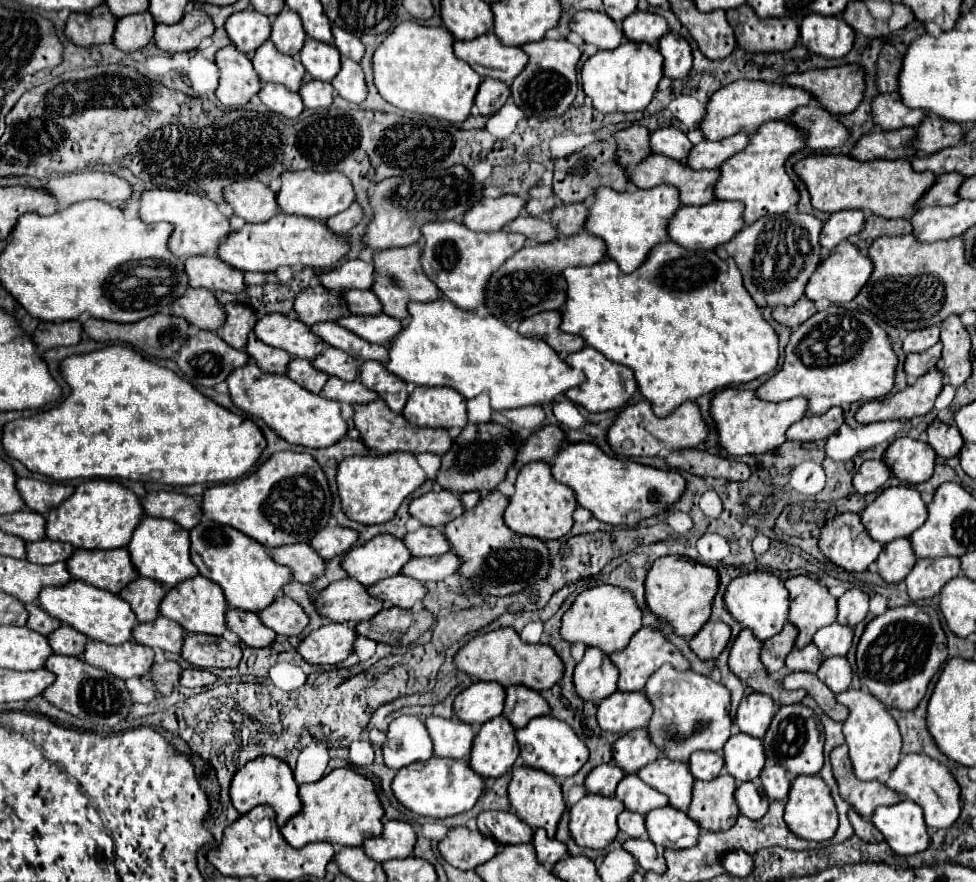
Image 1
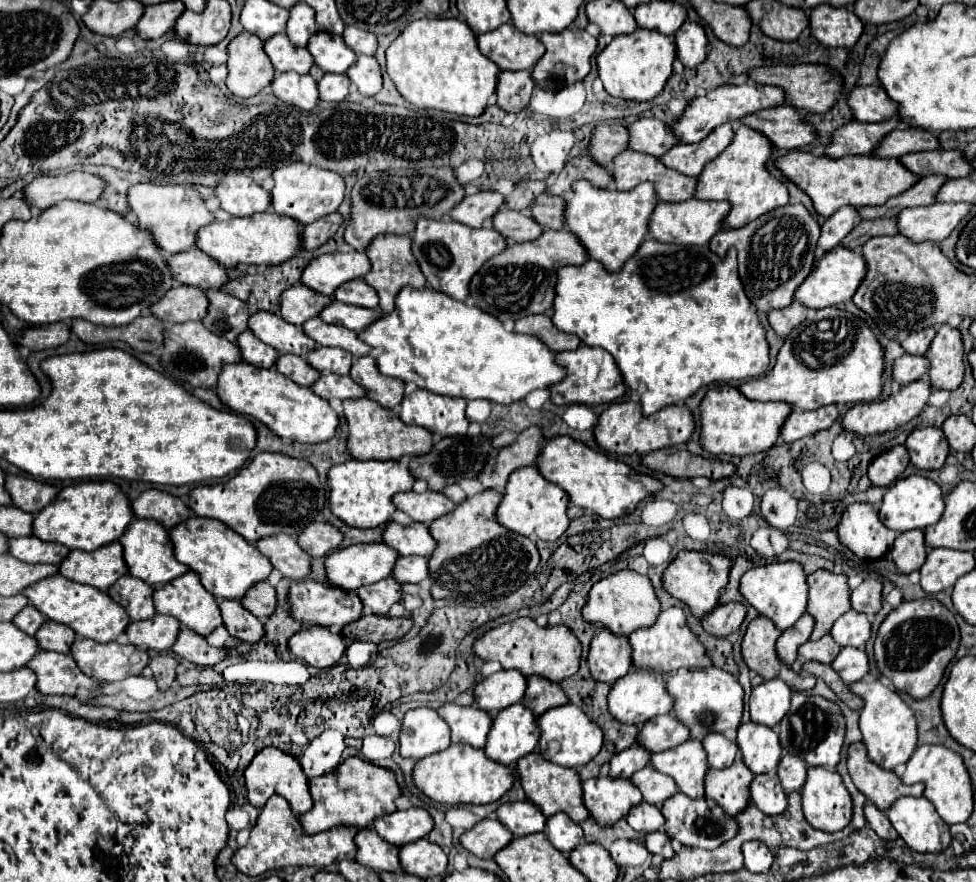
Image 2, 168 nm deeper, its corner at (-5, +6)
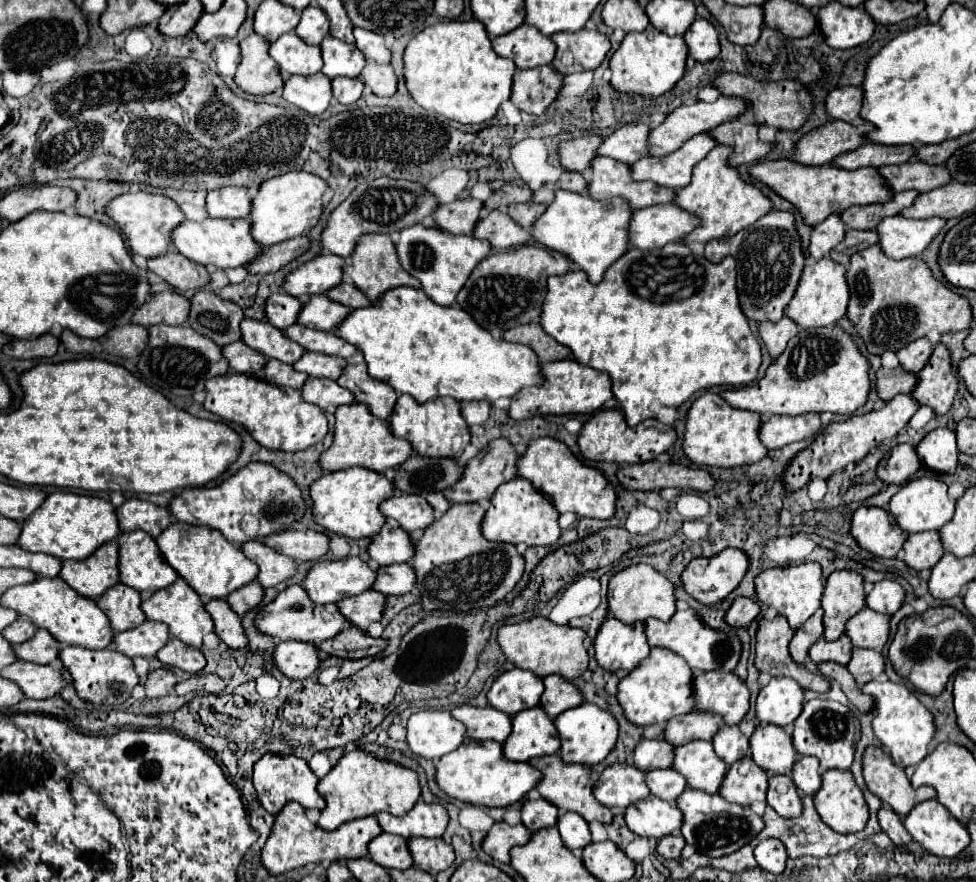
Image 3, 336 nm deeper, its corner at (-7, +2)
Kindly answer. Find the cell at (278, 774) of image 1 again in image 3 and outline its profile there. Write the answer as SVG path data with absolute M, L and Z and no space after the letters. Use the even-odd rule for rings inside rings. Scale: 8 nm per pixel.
M267 753L263 755L257 763L255 763L255 771L253 771L253 785L257 791L257 799L263 805L263 809L267 813L279 813L279 807L283 807L287 801L297 801L301 807L315 807L315 809L323 809L325 801L323 797L317 793L317 777L313 775L313 771L307 767L307 763L295 755L273 755Z

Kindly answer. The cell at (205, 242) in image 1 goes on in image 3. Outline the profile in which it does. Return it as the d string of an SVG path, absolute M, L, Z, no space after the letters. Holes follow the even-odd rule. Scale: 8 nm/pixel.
M145 191L119 195L117 199L113 199L109 203L107 215L119 225L119 229L129 239L131 251L139 253L139 255L143 255L147 259L157 257L157 255L165 255L169 249L173 249L171 231L179 223L185 221L185 215L183 215L181 207L171 197L159 195L159 193L145 193Z

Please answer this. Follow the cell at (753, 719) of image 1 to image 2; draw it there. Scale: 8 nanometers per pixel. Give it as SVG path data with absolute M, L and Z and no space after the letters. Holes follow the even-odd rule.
M783 679L765 681L751 691L749 711L755 723L763 723L767 727L775 727L791 707L791 687Z

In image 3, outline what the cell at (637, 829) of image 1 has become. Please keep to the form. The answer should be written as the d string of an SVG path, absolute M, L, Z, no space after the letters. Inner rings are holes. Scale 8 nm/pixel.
M649 797L627 807L625 823L639 837L661 839L681 827L683 815L677 805L669 805L667 801L657 797Z

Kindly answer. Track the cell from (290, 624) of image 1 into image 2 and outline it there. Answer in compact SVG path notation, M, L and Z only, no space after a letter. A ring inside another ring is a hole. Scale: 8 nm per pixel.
M267 581L255 583L255 585L245 593L245 597L241 599L241 605L243 605L247 611L251 611L255 617L259 617L259 619L269 617L269 615L275 611L275 603L277 603L275 589L273 589Z

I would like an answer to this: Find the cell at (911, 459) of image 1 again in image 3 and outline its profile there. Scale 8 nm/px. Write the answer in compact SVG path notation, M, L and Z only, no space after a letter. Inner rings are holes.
M933 429L917 445L919 459L937 473L953 473L957 467L957 445L951 429Z

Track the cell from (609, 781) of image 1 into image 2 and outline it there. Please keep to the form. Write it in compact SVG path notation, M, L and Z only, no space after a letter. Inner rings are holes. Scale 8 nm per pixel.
M635 743L633 747L613 755L609 775L611 777L631 777L635 771L649 765L649 757L651 757L651 751L645 749L643 745Z

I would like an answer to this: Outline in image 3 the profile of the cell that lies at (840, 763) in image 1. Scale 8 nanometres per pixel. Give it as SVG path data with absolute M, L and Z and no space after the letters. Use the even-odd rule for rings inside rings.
M881 747L865 749L863 779L867 783L867 789L877 795L885 805L893 807L899 817L905 817L913 809L913 805L935 797L935 789L929 785L915 791L905 771L901 767L895 767L895 763Z

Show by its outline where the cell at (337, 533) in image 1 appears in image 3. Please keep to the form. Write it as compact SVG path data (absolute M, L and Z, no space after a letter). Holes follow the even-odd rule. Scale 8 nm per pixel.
M289 529L277 535L269 535L261 541L297 561L319 561L329 551L329 537L313 529Z

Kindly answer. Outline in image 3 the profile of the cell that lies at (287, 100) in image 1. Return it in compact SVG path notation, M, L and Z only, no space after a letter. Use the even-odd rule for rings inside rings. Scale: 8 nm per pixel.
M323 73L309 77L291 75L283 87L283 99L309 115L321 115L331 101L331 79Z

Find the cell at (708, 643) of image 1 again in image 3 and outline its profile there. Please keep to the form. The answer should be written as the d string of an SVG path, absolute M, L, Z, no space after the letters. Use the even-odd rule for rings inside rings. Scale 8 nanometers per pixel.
M737 597L733 601L733 605L729 607L729 611L725 613L725 623L739 629L739 627L747 627L757 615L759 615L759 605L753 599L747 597Z

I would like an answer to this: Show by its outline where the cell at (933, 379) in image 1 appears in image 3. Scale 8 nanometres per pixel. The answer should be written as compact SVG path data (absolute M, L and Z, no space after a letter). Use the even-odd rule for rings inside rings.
M897 395L893 397L883 409L879 411L871 411L871 413L863 413L863 415L853 415L841 423L831 423L827 425L819 437L813 441L811 447L803 449L787 467L785 471L785 485L789 489L799 489L803 487L807 481L811 481L813 477L831 477L837 469L847 467L849 463L857 463L859 459L863 459L877 443L893 439L907 423L909 419L915 415L915 411L919 409L919 403L915 403L913 395Z

